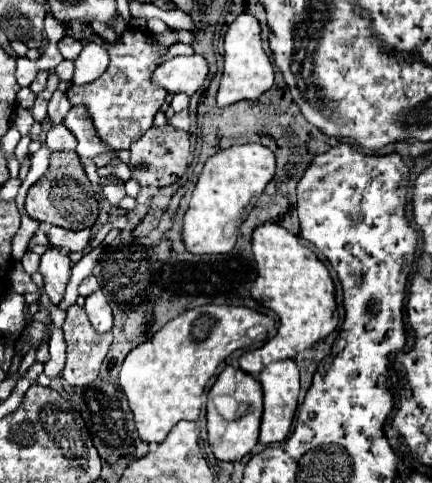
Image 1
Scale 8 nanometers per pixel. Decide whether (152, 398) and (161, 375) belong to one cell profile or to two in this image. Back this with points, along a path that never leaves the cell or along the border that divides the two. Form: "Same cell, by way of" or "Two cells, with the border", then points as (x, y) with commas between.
Same cell, by way of (155, 385)

